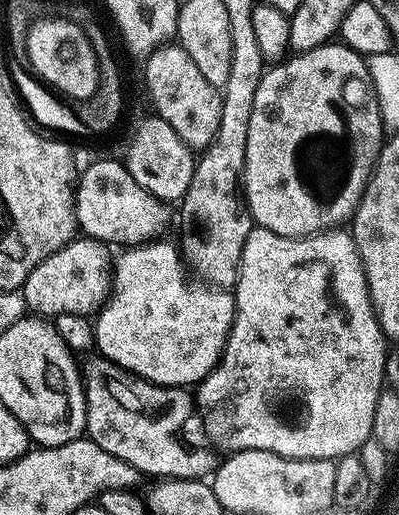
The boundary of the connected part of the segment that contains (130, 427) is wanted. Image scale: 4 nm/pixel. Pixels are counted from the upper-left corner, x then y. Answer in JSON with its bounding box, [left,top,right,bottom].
[83,360,219,480]

